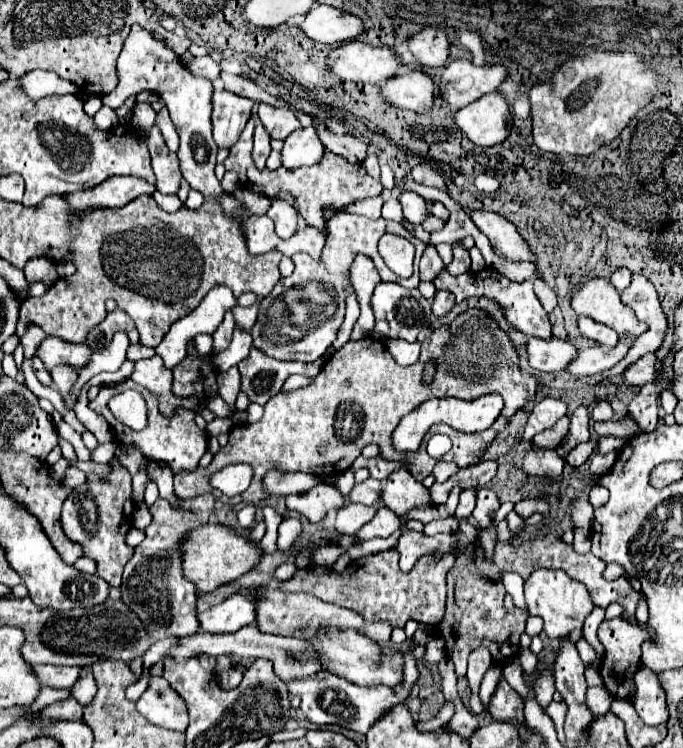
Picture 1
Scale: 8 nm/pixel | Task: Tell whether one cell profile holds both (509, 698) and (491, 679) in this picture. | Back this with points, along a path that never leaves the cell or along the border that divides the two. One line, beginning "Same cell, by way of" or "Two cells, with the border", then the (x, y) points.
Two cells, with the border (487, 710), (489, 709), (491, 697), (494, 695), (498, 682), (501, 679)

